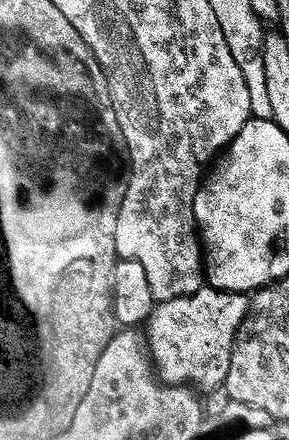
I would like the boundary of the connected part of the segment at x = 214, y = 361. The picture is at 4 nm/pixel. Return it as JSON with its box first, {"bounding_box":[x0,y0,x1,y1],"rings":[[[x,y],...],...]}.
{"bounding_box":[146,286,250,389],"rings":[[[207,286],[198,289],[194,294],[179,296],[157,307],[146,321],[146,327],[148,327],[146,344],[160,379],[174,384],[192,385],[197,389],[208,387],[219,389],[228,373],[232,344],[236,341],[236,331],[239,330],[240,323],[248,317],[249,307],[250,300],[245,293],[223,292],[220,288]]]}

